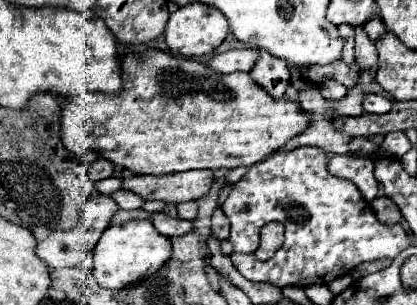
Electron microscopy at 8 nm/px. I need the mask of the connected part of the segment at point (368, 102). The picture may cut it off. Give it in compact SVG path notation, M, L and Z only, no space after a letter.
M368 95L368 99L364 99L364 111L368 111L368 113L386 113L390 109L388 101L390 99L380 97L380 95Z

